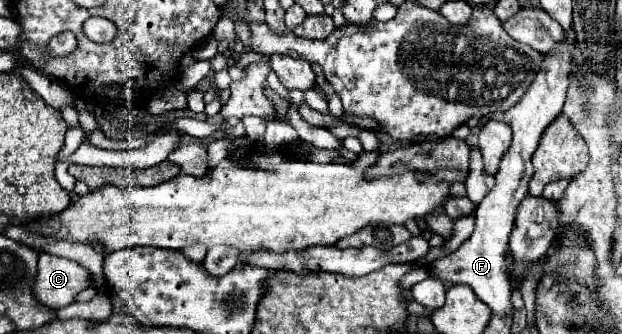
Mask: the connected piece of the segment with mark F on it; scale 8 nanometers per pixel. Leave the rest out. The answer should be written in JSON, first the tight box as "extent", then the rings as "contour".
{"extent":[426,31,576,315],"contour":[[[566,31],[566,37],[562,45],[554,47],[554,51],[548,51],[544,55],[542,67],[538,69],[538,75],[534,83],[528,87],[528,91],[522,95],[522,99],[508,111],[494,112],[488,115],[489,119],[506,121],[512,125],[514,139],[510,145],[510,151],[502,159],[498,173],[496,173],[496,183],[482,199],[482,203],[476,207],[476,227],[470,239],[466,239],[458,251],[448,253],[444,257],[438,257],[430,263],[426,263],[426,269],[430,275],[443,283],[446,288],[456,284],[468,285],[472,291],[478,295],[480,301],[484,301],[494,313],[506,315],[512,313],[512,303],[510,303],[510,279],[506,275],[506,251],[508,251],[508,239],[514,229],[514,217],[516,217],[516,207],[528,193],[528,181],[532,177],[532,153],[538,147],[538,141],[544,133],[544,129],[560,115],[566,91],[570,85],[570,73],[572,73],[572,49],[576,45],[576,35],[574,31]]]}

